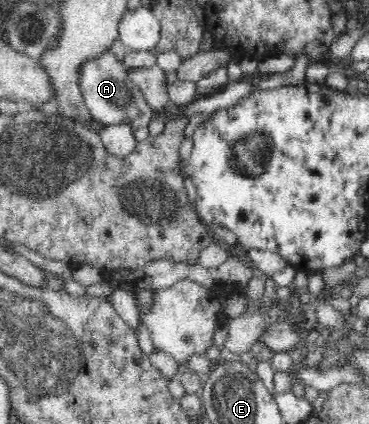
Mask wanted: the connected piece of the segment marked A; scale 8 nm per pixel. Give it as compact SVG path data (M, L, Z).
M104 51L102 55L87 60L79 67L79 90L82 92L83 102L94 116L94 122L102 126L124 124L135 132L140 127L149 126L155 110L149 107L138 86L133 84L127 69L112 51Z

